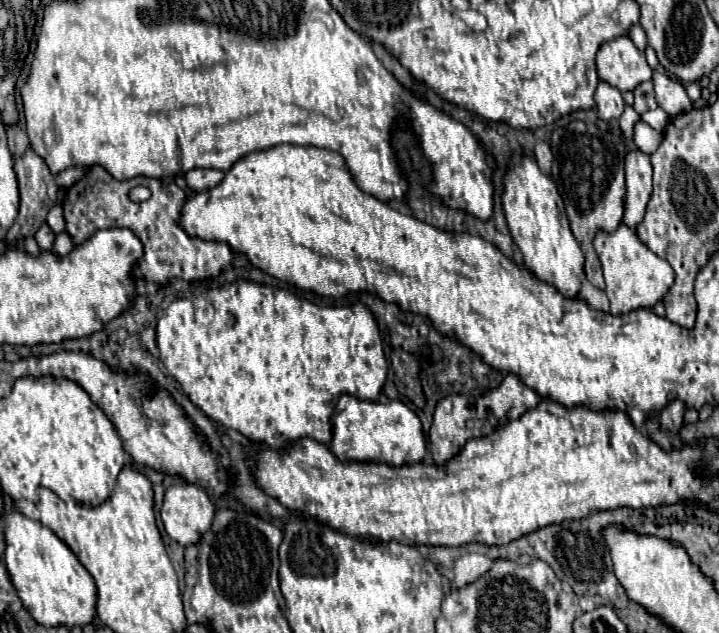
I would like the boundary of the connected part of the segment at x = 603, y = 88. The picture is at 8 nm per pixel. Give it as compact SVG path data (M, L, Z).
M600 81L594 97L596 97L598 117L600 119L608 121L608 119L618 119L622 115L622 111L624 111L624 99L622 99L622 93L616 87Z

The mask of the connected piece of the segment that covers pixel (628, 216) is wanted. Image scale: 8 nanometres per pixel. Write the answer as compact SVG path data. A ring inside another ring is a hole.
M632 151L626 157L626 211L624 225L636 227L646 213L652 195L652 163L642 151Z

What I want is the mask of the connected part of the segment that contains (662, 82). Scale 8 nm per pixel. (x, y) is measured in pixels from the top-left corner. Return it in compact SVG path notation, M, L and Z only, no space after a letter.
M654 73L652 81L654 81L658 107L662 107L670 117L676 117L692 109L692 101L686 95L686 89L682 83L672 81L668 75L662 75L662 73Z

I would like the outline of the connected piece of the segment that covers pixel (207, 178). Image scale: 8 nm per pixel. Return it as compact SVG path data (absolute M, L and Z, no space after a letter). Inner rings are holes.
M192 169L182 173L186 185L194 191L204 191L210 189L212 185L220 183L220 177L224 177L222 171L214 171L214 169Z

